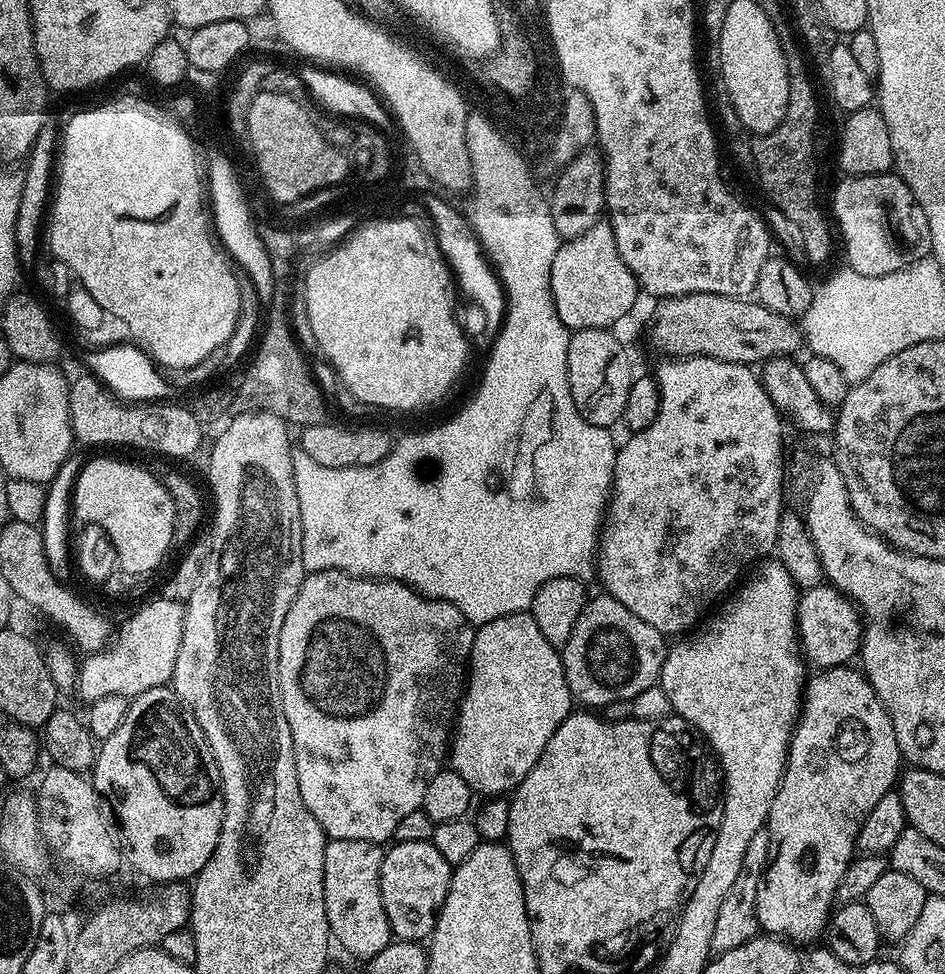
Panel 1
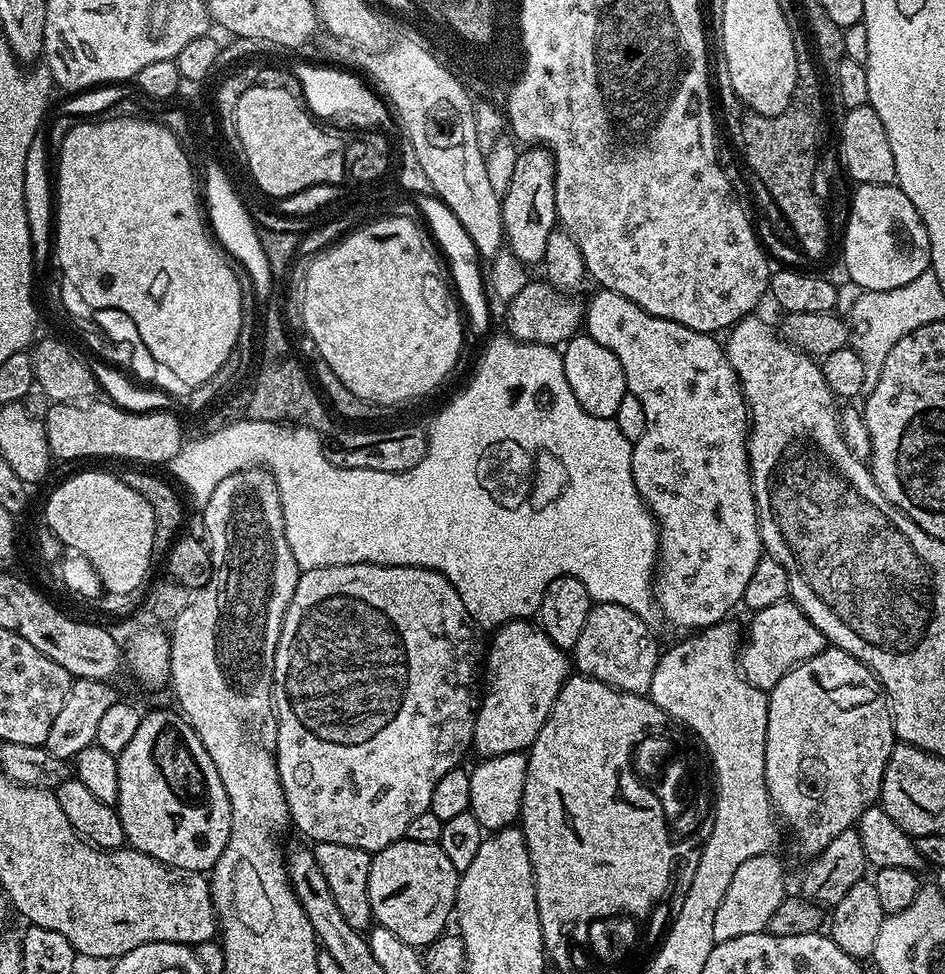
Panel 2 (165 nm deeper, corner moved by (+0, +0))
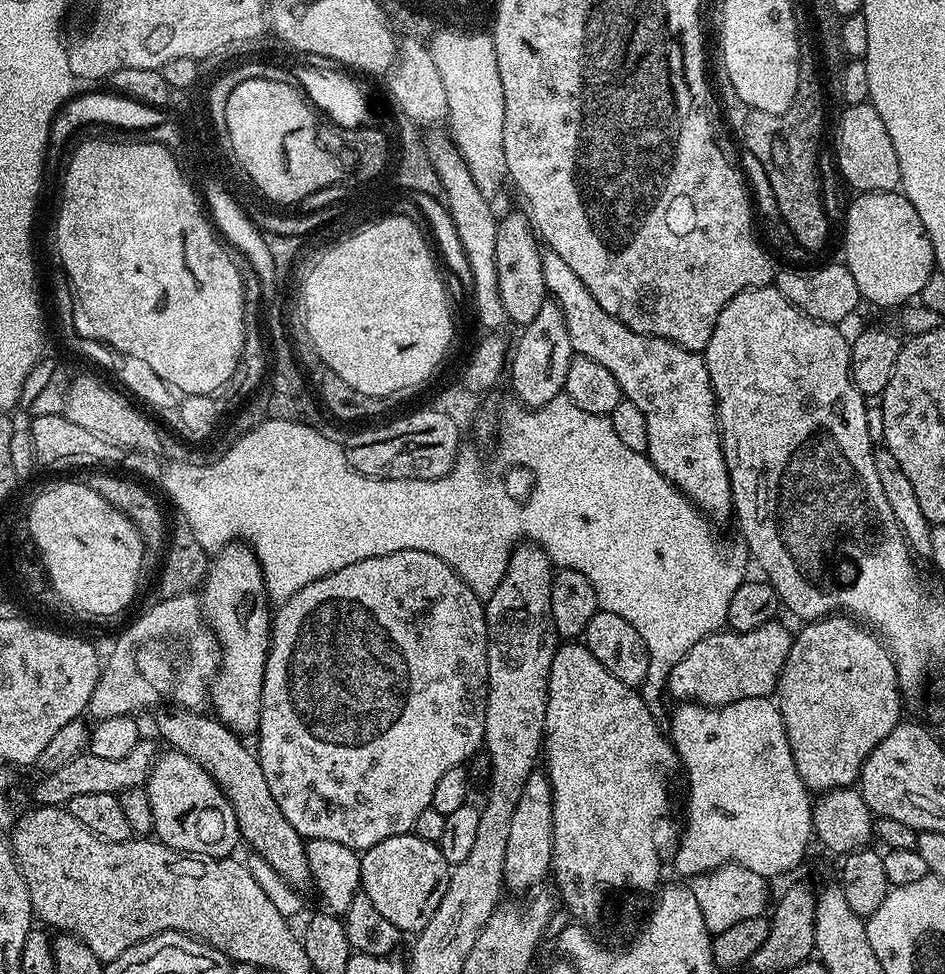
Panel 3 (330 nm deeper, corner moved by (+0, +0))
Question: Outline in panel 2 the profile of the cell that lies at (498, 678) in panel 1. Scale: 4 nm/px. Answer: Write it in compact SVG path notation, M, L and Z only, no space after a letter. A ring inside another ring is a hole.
M527 619L510 620L491 636L492 645L486 648L486 691L480 697L472 735L472 748L480 758L531 748L570 675L569 653L554 646L544 631Z

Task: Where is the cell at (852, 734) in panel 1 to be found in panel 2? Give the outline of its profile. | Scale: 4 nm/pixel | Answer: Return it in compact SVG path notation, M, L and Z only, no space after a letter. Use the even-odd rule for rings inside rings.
M825 647L814 658L796 665L768 692L766 722L766 790L775 815L788 823L804 858L816 856L842 830L853 827L867 808L879 801L886 762L897 743L892 714L880 681L865 664L840 648Z

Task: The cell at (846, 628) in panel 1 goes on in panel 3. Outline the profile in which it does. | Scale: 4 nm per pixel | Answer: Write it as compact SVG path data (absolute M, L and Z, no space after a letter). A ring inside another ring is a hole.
M779 619L758 626L758 630L712 632L702 642L690 646L684 657L672 667L666 681L666 692L676 702L707 704L721 708L742 698L771 697L777 691L780 671L792 649L793 633Z

